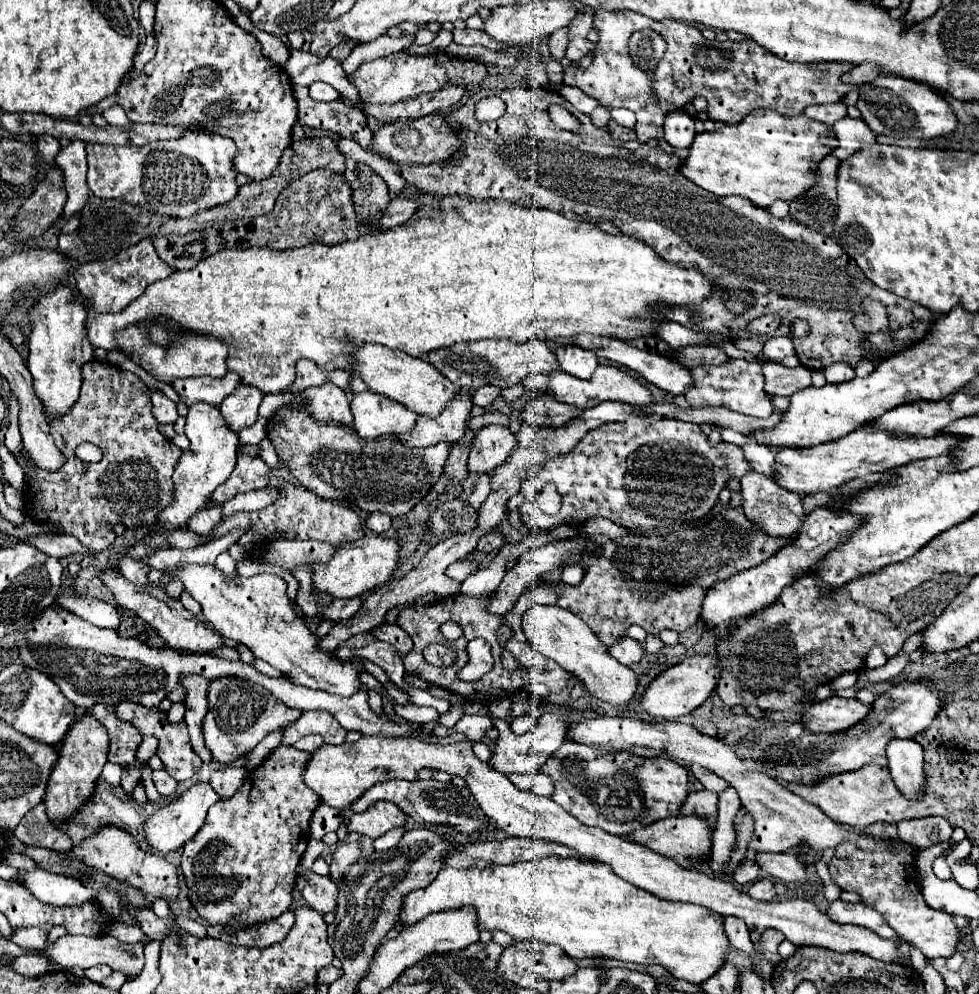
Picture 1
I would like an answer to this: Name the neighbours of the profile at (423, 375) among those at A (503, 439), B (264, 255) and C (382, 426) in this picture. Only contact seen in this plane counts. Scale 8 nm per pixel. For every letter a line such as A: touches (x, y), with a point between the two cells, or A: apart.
A: apart
B: touches (384, 346)
C: touches (394, 400)

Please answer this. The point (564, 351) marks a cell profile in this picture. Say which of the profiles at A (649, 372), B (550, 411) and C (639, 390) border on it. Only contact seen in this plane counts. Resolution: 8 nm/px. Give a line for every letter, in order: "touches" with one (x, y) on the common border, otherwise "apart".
A: touches (585, 348)
B: apart
C: touches (577, 376)

